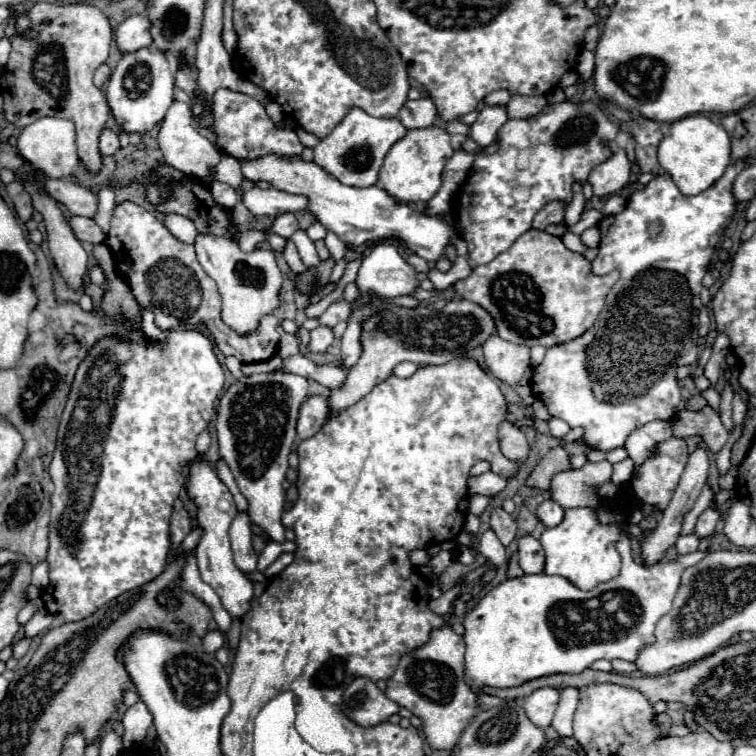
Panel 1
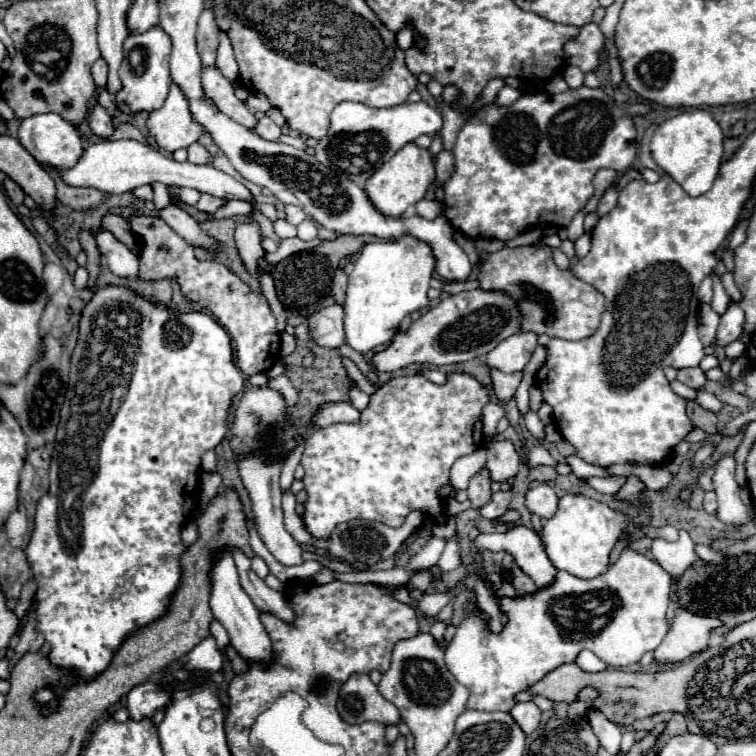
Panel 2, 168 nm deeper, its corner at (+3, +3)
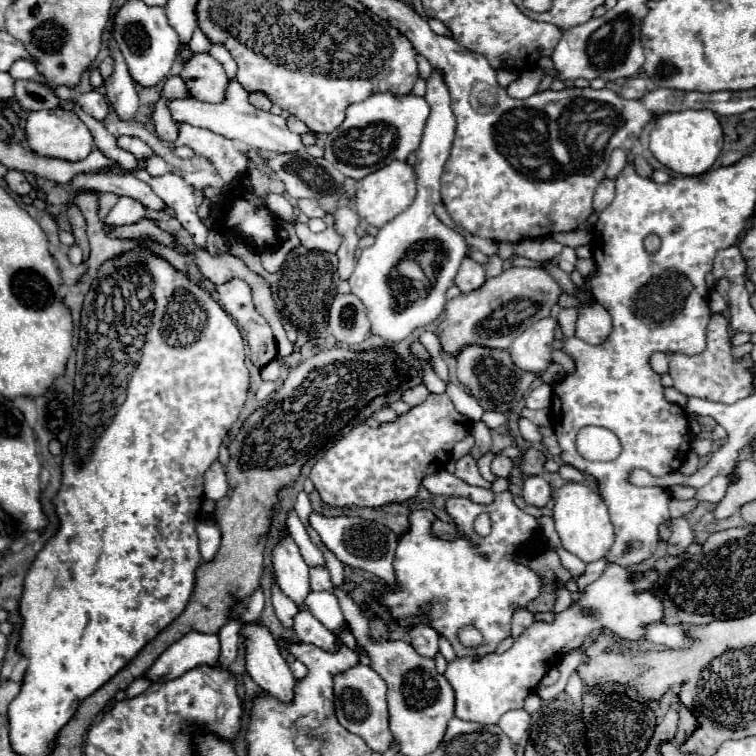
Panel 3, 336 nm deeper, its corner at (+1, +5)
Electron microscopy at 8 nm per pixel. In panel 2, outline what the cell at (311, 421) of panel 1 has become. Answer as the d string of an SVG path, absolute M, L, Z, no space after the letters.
M334 402L334 404L324 404L312 426L314 428L326 428L330 424L336 424L336 422L358 422L360 420L360 412L352 406L352 404L344 404L344 402Z

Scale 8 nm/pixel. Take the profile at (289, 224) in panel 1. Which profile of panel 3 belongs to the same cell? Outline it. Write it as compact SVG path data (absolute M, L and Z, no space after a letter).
M298 200L298 208L308 216L308 218L324 218L326 212L314 202L314 200Z

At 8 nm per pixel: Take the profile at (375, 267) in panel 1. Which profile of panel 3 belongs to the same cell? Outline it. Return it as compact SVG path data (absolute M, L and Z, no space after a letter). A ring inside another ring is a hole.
M436 70L432 72L424 98L430 104L432 112L426 122L424 136L418 148L418 160L414 166L416 176L418 176L418 194L414 202L400 216L396 216L394 220L390 220L378 230L376 242L362 250L356 262L356 270L352 272L348 280L354 296L358 296L362 304L366 306L366 314L372 324L372 334L384 338L386 342L400 342L408 338L416 328L428 326L440 318L446 304L444 292L454 284L458 266L462 258L468 254L468 244L464 242L464 238L458 232L444 226L434 216L434 206L440 202L440 176L448 160L448 152L454 140L454 128L456 128L456 120L450 110L450 94L440 72ZM414 250L432 252L428 258L424 256L424 260L420 262L422 268L426 268L424 272L426 272L428 282L408 280L396 272L398 262L404 260L408 252L414 252Z

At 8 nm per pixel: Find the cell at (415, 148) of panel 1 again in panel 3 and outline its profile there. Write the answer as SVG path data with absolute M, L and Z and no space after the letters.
M392 160L384 168L378 168L376 172L368 174L360 188L356 190L356 212L358 216L376 228L384 226L392 218L396 218L400 212L404 212L416 196L416 180L414 180L414 166L402 160Z

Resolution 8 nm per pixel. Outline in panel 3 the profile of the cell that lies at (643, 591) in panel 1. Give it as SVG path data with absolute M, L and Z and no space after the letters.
M608 564L604 574L596 582L588 584L582 590L582 596L576 602L572 602L566 610L558 612L552 622L534 622L530 628L526 628L514 640L512 648L506 650L504 654L492 652L492 654L486 654L482 658L460 656L460 658L454 658L452 662L448 662L448 668L446 668L444 676L448 678L448 682L452 684L454 692L456 692L456 716L462 718L462 720L478 722L478 724L496 724L504 712L514 710L514 708L522 708L526 696L536 690L536 686L544 678L544 674L564 654L568 654L568 652L576 650L578 646L582 646L582 642L594 630L608 630L616 638L624 638L624 640L632 640L632 642L642 640L646 636L646 626L660 624L664 620L662 600L658 600L658 596L654 594L654 584L656 582L658 582L658 572L654 572L654 568L644 570L644 572L630 572L628 568L622 568L618 564Z

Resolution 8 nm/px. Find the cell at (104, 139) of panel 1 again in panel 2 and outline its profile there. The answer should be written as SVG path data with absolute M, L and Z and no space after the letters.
M96 104L88 116L88 124L90 124L90 130L100 136L100 138L110 138L112 130L114 130L114 124L112 124L112 116L100 106Z

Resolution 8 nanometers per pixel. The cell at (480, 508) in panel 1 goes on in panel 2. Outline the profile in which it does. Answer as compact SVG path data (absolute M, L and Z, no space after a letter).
M502 440L502 442L496 442L496 444L492 444L488 448L486 466L488 466L490 474L492 474L492 480L504 482L504 480L516 476L518 464L520 464L518 452L514 450L514 446L510 442Z

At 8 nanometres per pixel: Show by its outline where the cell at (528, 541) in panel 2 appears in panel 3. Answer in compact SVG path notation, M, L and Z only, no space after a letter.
M558 584L558 592L556 592L556 602L554 602L554 612L562 612L564 608L568 608L568 604L572 602L572 594L568 592L566 586Z

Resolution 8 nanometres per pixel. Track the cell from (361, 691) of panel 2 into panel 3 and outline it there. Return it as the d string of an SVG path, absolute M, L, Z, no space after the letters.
M358 664L334 678L334 696L336 696L338 722L346 730L362 736L374 752L386 752L388 746L392 744L392 738L394 738L390 732L390 724L388 724L386 682L370 666Z

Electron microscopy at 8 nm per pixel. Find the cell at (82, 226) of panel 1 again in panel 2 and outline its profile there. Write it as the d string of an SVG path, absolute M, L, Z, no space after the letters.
M100 228L96 232L96 244L100 248L100 252L104 252L108 256L108 268L122 278L132 278L138 274L138 264L140 258L138 254L130 252L122 242L118 242L108 230Z

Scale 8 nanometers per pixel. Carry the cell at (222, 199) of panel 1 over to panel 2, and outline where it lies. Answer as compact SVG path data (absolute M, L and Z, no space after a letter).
M202 194L200 200L196 202L196 208L202 210L202 212L208 212L208 214L214 214L224 202L226 202L226 200L218 200L216 196L210 196L210 194L206 196L206 194Z

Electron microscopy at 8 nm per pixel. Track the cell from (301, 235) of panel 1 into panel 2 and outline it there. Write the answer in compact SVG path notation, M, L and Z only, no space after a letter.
M304 220L300 226L298 226L298 236L302 240L314 240L318 234L318 226L314 220Z

